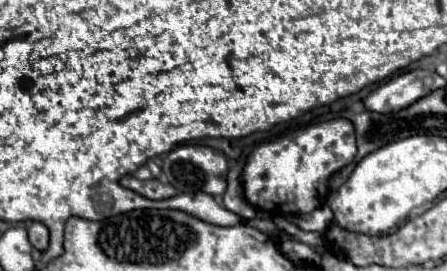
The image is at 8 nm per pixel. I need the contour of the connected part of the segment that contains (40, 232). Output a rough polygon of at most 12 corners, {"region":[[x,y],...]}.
{"region":[[40,222],[28,228],[28,240],[36,250],[48,248],[48,228]]}

